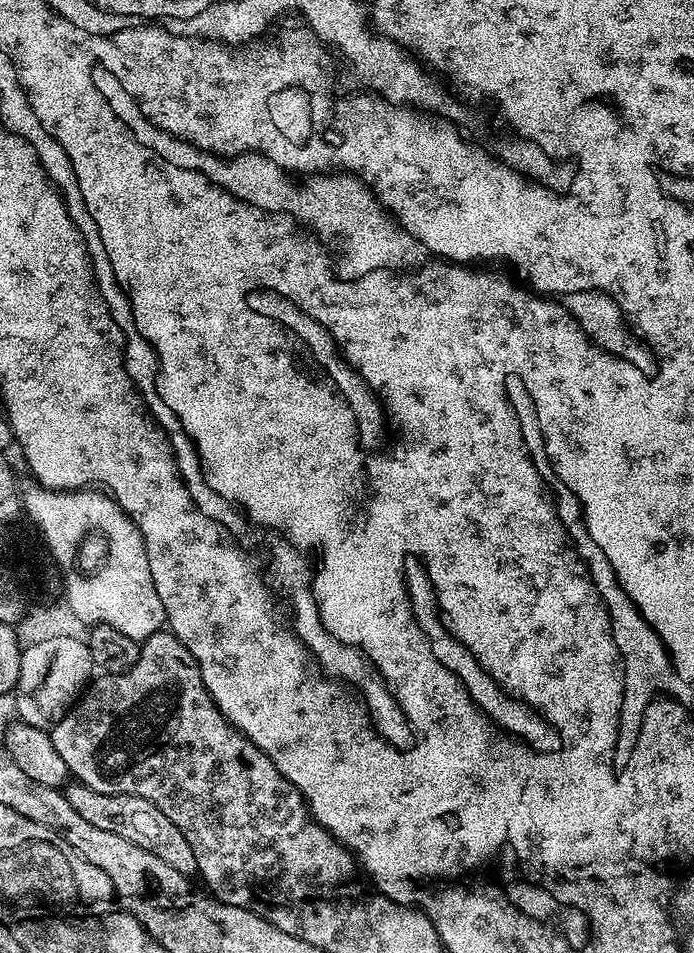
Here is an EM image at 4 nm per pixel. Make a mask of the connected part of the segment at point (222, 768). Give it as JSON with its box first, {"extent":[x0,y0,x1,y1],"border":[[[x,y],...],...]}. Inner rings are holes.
{"extent":[50,630,358,908],"border":[[[170,630],[158,631],[140,644],[138,662],[129,672],[123,672],[117,676],[97,675],[72,711],[50,730],[50,735],[54,742],[54,750],[62,754],[62,762],[66,762],[69,773],[79,783],[90,786],[90,790],[98,790],[98,794],[137,796],[154,802],[154,806],[158,806],[158,810],[162,810],[162,814],[166,814],[166,818],[170,818],[170,822],[174,822],[174,826],[182,830],[186,842],[190,842],[190,850],[194,850],[196,872],[209,888],[205,889],[224,904],[241,908],[244,900],[252,900],[252,888],[260,888],[260,892],[264,892],[268,900],[276,900],[280,892],[268,892],[272,884],[296,884],[296,892],[304,892],[304,888],[312,888],[312,884],[325,884],[328,889],[336,890],[339,884],[344,884],[351,878],[352,871],[357,871],[358,864],[352,853],[340,841],[332,837],[321,824],[316,823],[308,813],[308,804],[302,793],[276,769],[261,748],[253,746],[243,734],[228,723],[228,719],[222,715],[218,706],[210,698],[202,682],[202,674],[195,658],[190,654],[190,650],[186,650],[186,646],[180,644],[180,639]]]}

